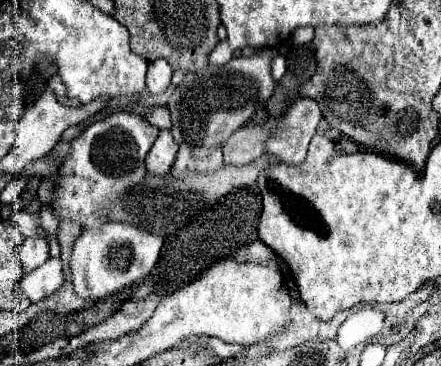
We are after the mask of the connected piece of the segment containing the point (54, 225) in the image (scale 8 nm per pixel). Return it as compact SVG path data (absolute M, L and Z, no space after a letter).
M48 205L42 207L42 211L40 211L40 225L50 233L50 237L54 237L56 229L58 229L58 219L56 219L54 211Z

